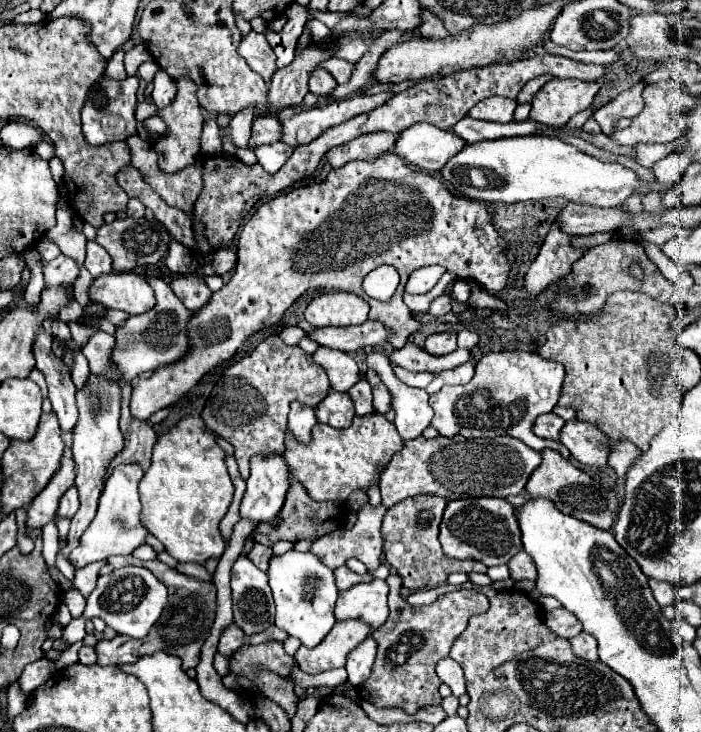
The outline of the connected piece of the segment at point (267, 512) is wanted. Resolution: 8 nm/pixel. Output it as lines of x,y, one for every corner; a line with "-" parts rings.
281,456
251,458
251,488
247,482
239,516
263,522
277,518
289,490
289,470

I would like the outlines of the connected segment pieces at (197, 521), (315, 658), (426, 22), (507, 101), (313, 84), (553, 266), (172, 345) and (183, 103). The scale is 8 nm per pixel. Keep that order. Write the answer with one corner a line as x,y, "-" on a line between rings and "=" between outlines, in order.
189,416
177,422
169,432
161,434
153,446
153,460
149,470
145,472
139,494
143,502
141,522
149,528
149,532
165,546
165,550
177,558
179,562
199,562
203,564
207,558
219,558
225,552
225,542
219,534
219,522
225,516
231,498
233,484
225,466
225,452
219,448
213,432
205,430
205,424
199,416
=
337,622
317,648
301,646
295,652
295,662
307,674
343,668
349,652
357,648
369,636
369,632
371,628
363,622
=
425,6
421,8
421,26
419,26
421,34
433,34
433,36
449,36
449,32
445,30
441,18
437,14
433,14
431,10
427,10
=
491,96
489,100
481,100
469,110
471,118
477,120
487,120
487,122
511,122
513,120
513,110
515,110
515,100
511,98
501,98
501,96
=
315,68
311,72
311,76
309,76
309,92
313,92
313,94
327,96
335,86
337,86
337,82
333,78
329,78
329,72
327,70
=
555,226
549,230
539,250
539,256
525,274
523,288
527,290
527,300
535,298
543,290
547,290
553,282
567,276
571,272
573,262
583,256
583,250
573,250
569,240
571,238
559,232
=
145,274
145,280
155,292
157,304
153,310
137,316
129,316
121,326
115,328
115,348
113,348
113,366
119,378
135,378
141,372
153,372
161,366
169,366
179,362
189,354
189,318
193,318
191,310
185,310
185,304
169,290
169,282
157,276
=
177,78
175,86
177,86
175,100
169,106
157,110
157,116
167,124
167,132
163,136
159,136
153,144
153,148
159,156
159,168
169,174
183,170
183,166
189,166
197,160
197,156
201,154
200,139
205,122
205,118
201,114
201,106
197,102
197,92
195,92
193,80
191,78

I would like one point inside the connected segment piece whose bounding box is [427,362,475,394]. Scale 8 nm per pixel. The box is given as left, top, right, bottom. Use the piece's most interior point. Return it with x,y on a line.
462,374

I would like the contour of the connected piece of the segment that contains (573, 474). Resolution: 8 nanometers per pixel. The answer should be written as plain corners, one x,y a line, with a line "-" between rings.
623,440
619,442
619,472
617,472
617,484
611,490
601,488
601,484
597,480
593,480
589,474
585,474
583,470
575,468
567,458
563,458
557,450
549,450
545,448
543,454
543,462
541,466
531,474
529,482
527,482
527,492
529,496
547,496
555,502
555,506
569,516
575,516
577,520
583,520
595,528
601,530
609,530
615,522
615,516
619,514
621,502
623,502
623,486
625,486
625,474
629,472
629,466
633,466
633,462
637,462
637,456
641,454
641,450
637,450
637,446
633,446
631,442

